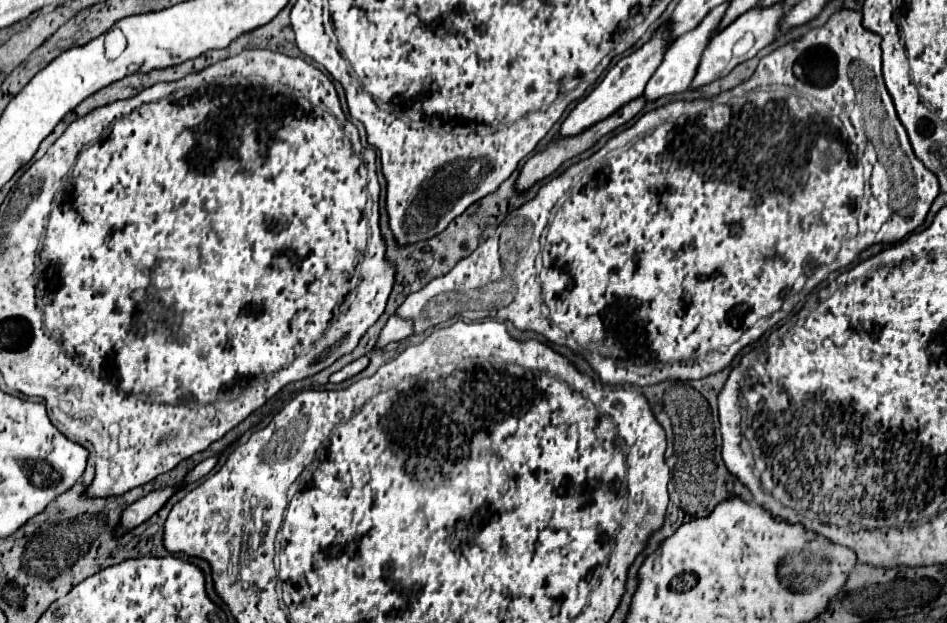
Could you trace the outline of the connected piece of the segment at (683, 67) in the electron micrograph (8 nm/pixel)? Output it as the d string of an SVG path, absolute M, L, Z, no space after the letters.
M730 2L718 4L718 6L716 6L716 8L714 8L714 10L702 20L702 24L698 24L696 28L688 30L686 34L682 34L682 36L670 46L670 50L666 52L666 56L664 56L664 60L662 60L664 64L658 66L658 70L654 72L654 76L650 78L650 82L646 84L644 96L646 96L648 100L656 100L656 98L666 96L666 94L682 92L682 90L686 90L686 88L692 84L694 74L698 72L698 66L700 66L700 60L702 60L702 54L704 54L704 50L708 48L708 44L710 44L710 40L712 40L712 34L718 30L718 26L720 26L720 22L722 22L722 18L724 18L728 6L730 6Z

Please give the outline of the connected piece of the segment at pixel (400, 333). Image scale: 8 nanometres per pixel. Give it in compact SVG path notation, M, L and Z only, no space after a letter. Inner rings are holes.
M392 316L392 318L386 322L386 326L382 328L380 340L376 342L376 348L374 348L374 350L384 348L388 342L404 340L404 338L408 338L410 334L412 334L412 324L410 324L410 320L402 320L402 318L398 318L398 316Z

